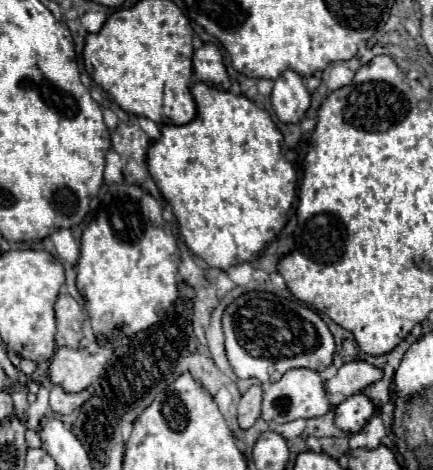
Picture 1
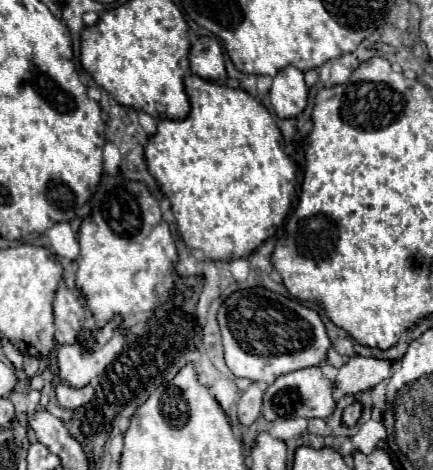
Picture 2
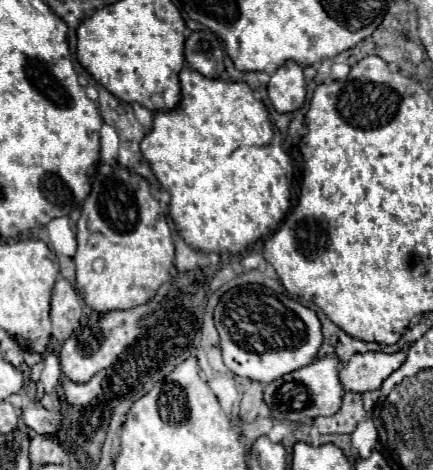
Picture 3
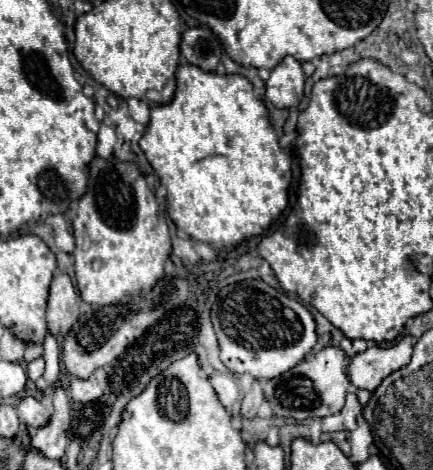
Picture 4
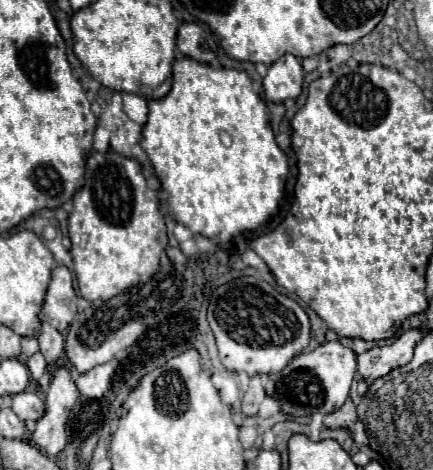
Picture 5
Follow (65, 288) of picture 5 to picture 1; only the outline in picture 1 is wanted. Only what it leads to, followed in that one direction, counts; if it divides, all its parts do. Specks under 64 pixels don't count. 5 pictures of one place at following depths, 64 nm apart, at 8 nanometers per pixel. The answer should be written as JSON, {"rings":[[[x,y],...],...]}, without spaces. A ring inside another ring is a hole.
{"rings":[[[60,294],[54,310],[56,310],[56,324],[58,324],[56,344],[78,348],[82,340],[82,322],[84,322],[80,304],[70,294]]]}

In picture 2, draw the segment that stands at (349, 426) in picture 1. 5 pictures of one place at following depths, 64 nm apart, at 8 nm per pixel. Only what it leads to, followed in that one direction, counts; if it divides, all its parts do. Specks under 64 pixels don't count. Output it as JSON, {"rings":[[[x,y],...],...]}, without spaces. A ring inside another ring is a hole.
{"rings":[[[354,402],[354,404],[350,404],[350,406],[344,408],[344,412],[342,412],[342,424],[344,426],[356,426],[356,422],[360,420],[360,416],[362,416],[362,404]]]}

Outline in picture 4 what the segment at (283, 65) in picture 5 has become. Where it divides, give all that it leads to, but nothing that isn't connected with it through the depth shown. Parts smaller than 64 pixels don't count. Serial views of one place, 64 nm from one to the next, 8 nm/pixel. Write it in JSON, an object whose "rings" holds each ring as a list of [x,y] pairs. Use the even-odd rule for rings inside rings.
{"rings":[[[286,56],[272,72],[266,82],[266,96],[276,108],[292,108],[304,96],[304,72],[296,58]]]}

